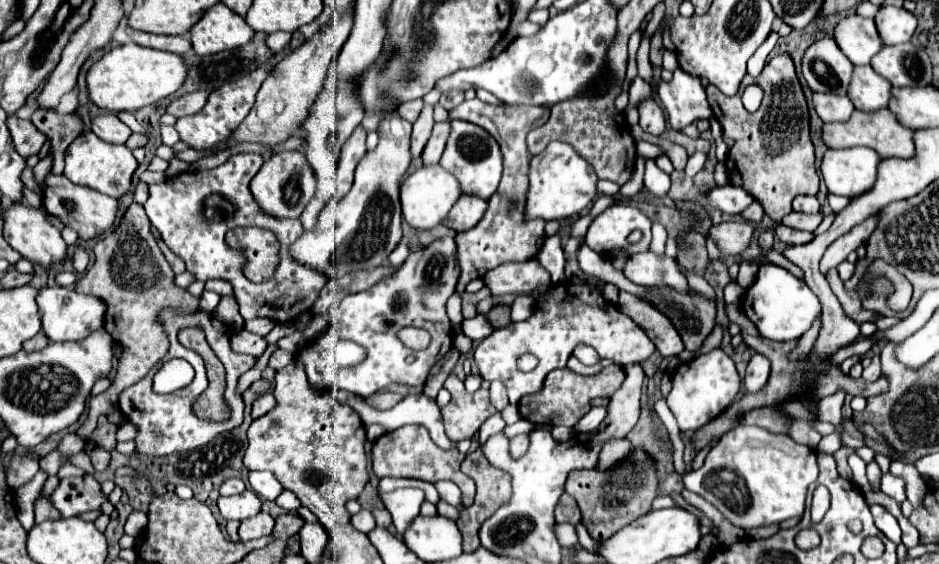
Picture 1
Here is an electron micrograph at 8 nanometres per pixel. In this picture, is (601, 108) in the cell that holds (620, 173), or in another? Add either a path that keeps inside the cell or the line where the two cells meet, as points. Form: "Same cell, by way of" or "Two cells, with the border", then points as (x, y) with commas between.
Same cell, by way of (614, 141)

